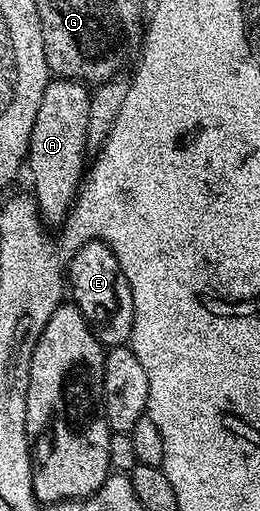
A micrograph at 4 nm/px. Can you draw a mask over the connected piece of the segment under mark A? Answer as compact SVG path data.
M63 78L49 79L46 94L42 94L42 106L38 106L38 114L34 118L34 130L30 130L28 155L26 157L26 172L32 175L31 195L36 201L36 209L40 211L40 219L45 225L63 225L68 219L72 205L76 203L82 181L86 176L86 160L84 155L90 152L88 146L88 123L90 122L89 85L81 84L79 80L65 80Z

